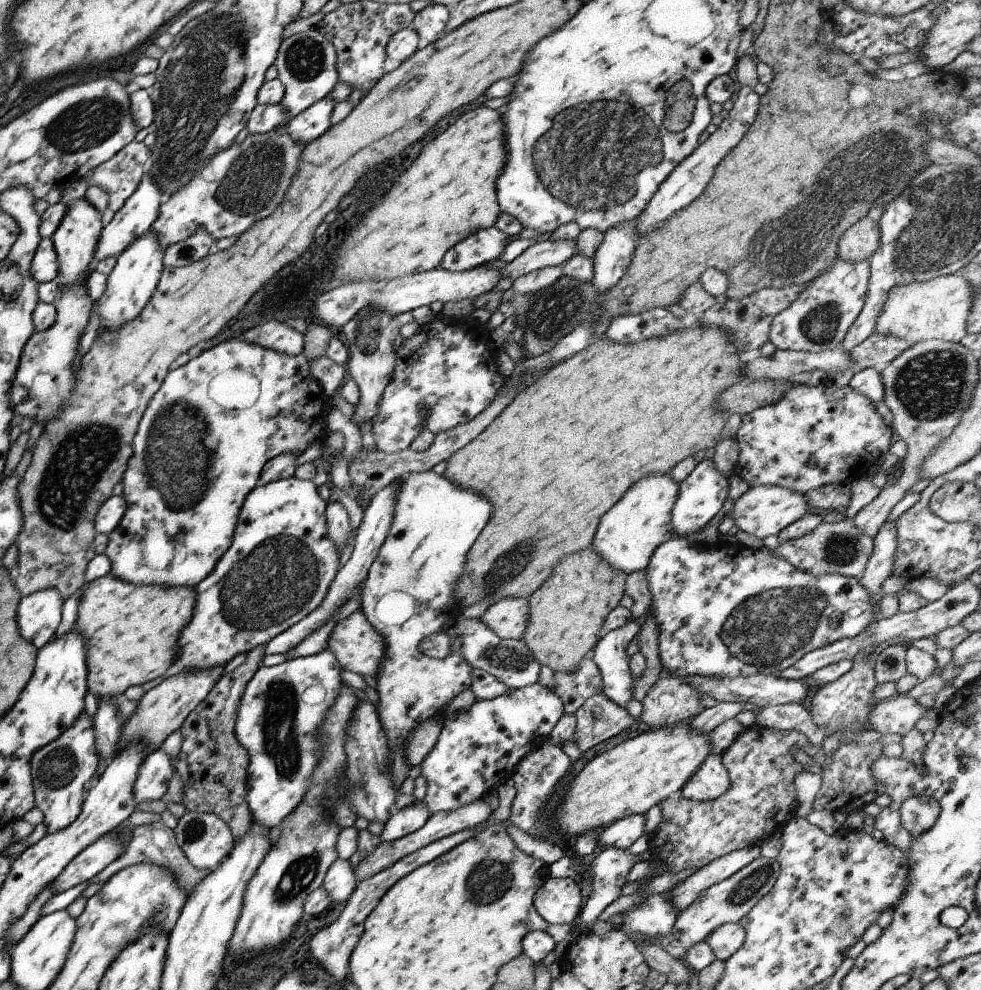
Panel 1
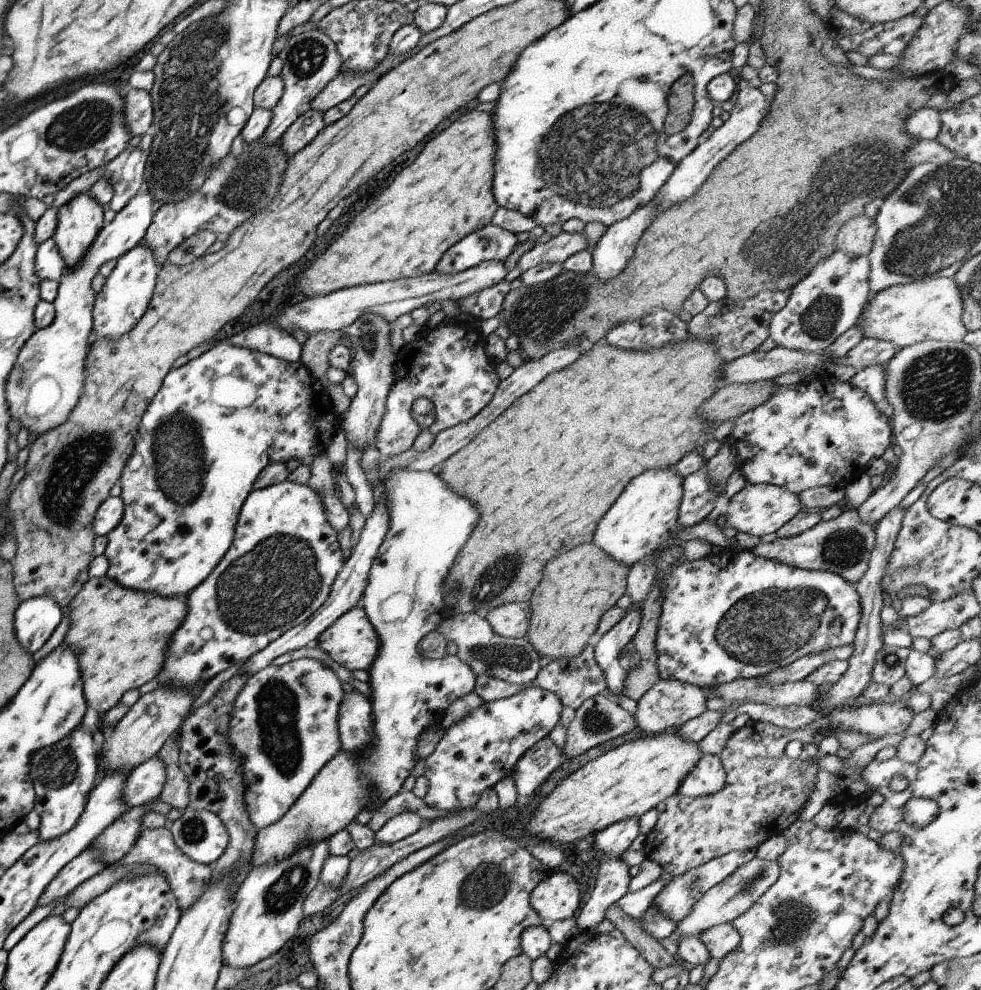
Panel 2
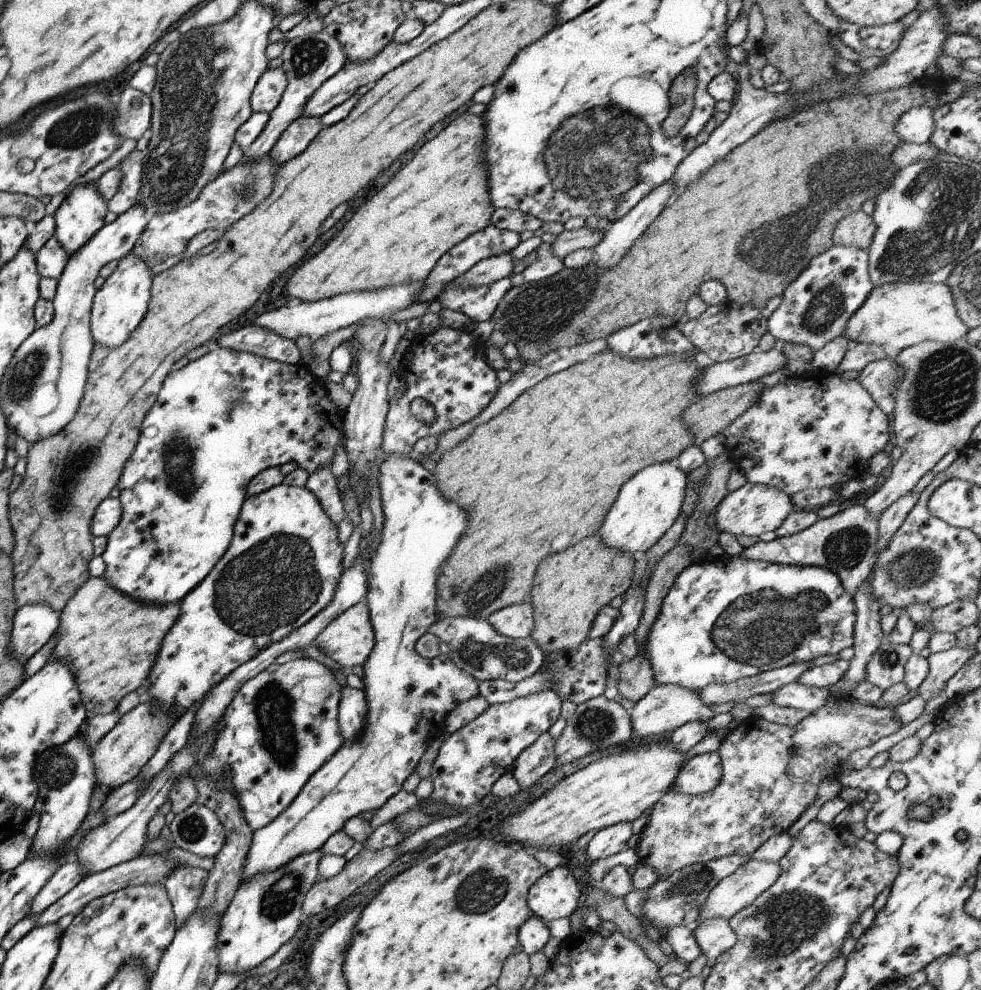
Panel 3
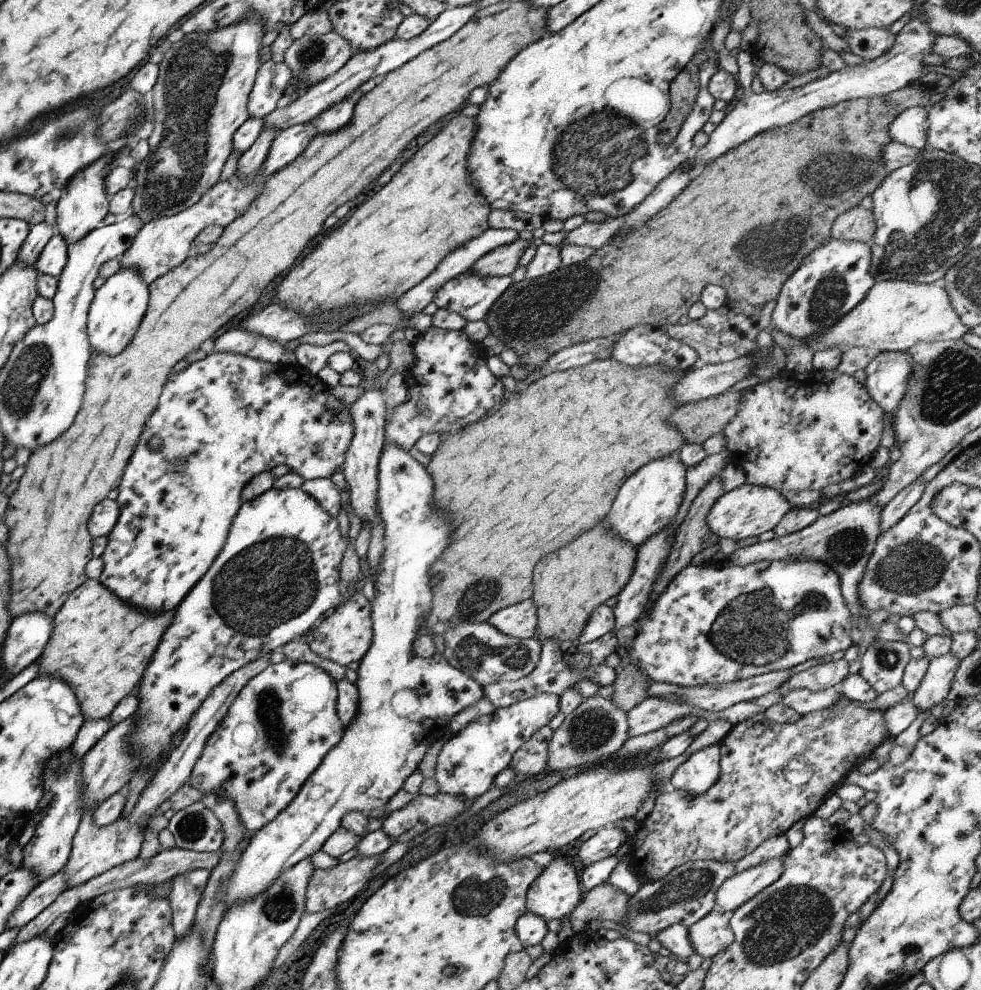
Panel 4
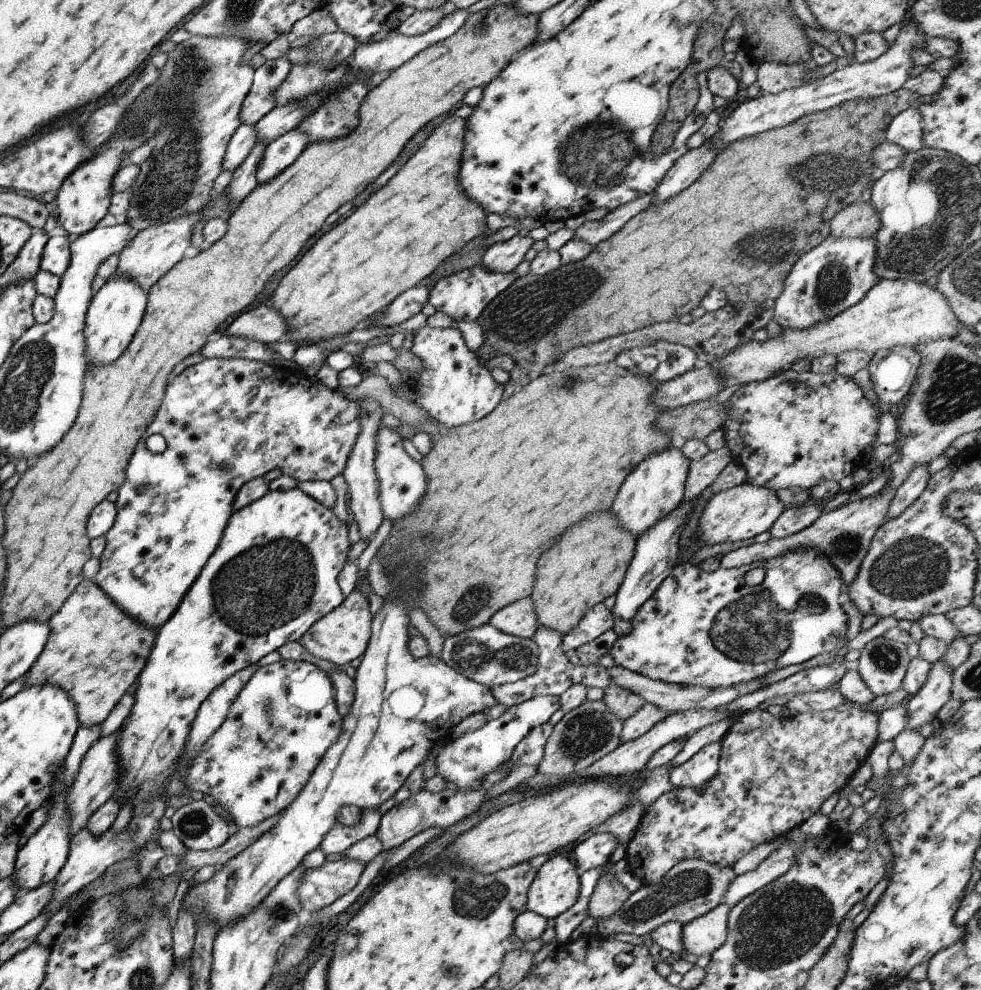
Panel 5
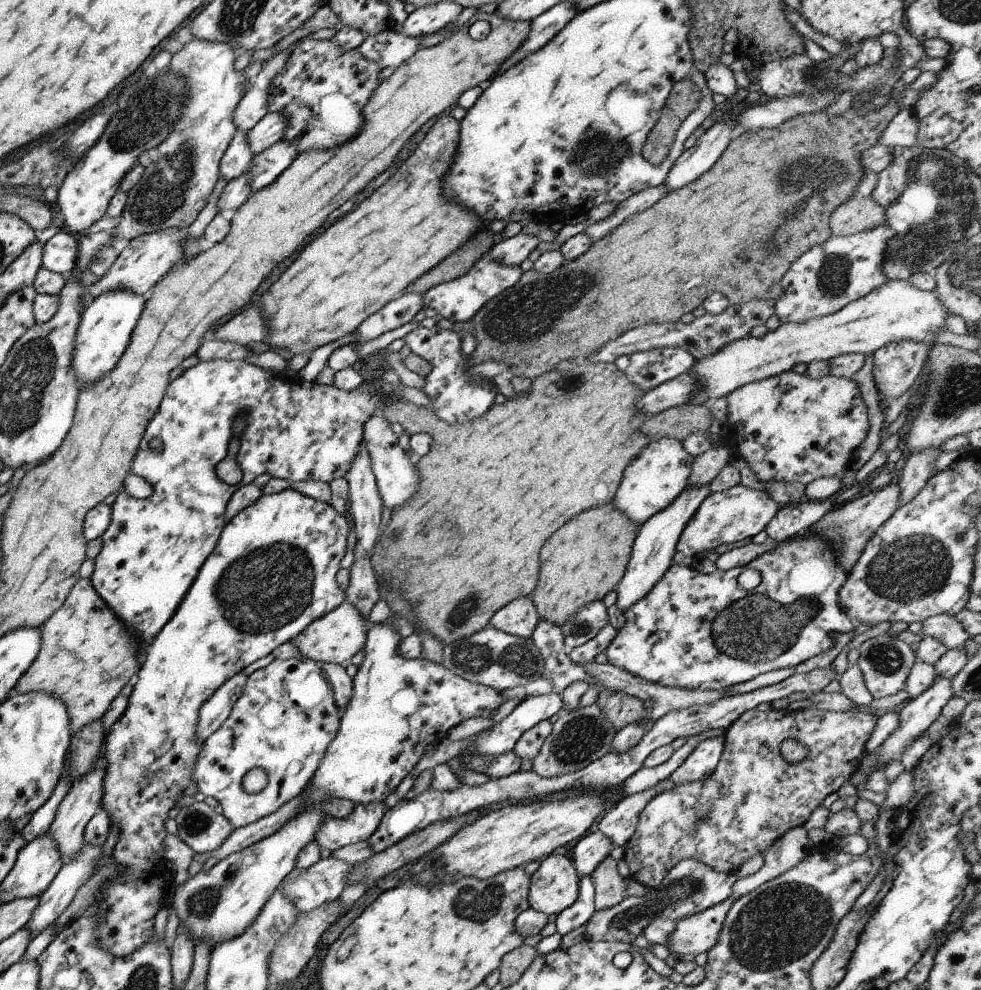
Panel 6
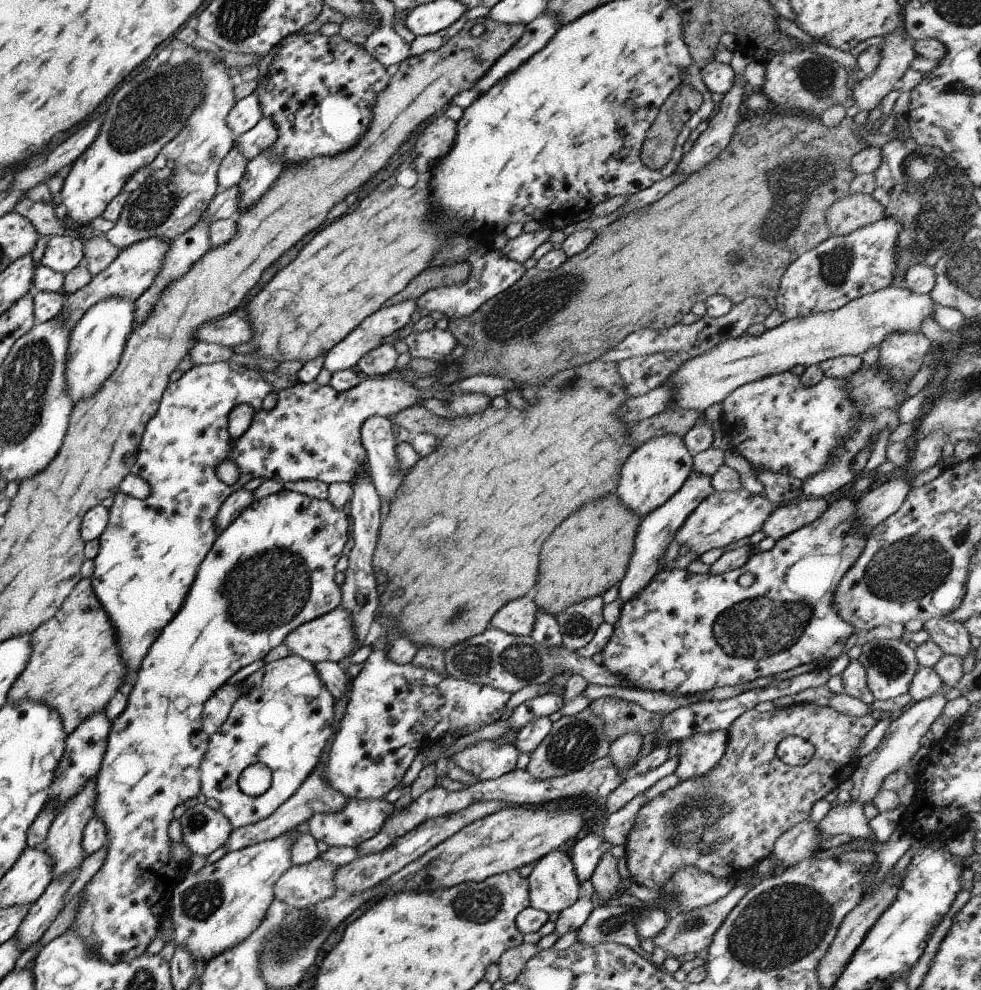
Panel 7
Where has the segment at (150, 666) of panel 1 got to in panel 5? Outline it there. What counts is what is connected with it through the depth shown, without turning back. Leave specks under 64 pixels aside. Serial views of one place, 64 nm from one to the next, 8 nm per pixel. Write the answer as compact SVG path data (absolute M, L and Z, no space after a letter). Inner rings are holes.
M88 579L75 586L61 609L46 624L49 626L47 642L24 675L22 689L42 685L59 687L75 706L79 727L99 725L139 676L159 626L149 628L133 620Z

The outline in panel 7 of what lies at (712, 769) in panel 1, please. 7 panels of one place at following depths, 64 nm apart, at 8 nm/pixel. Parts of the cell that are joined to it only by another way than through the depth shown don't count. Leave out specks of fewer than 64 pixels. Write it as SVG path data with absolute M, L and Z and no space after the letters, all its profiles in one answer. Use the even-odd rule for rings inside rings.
M727 729L693 734L679 741L675 776L681 782L707 774L723 756L727 743Z

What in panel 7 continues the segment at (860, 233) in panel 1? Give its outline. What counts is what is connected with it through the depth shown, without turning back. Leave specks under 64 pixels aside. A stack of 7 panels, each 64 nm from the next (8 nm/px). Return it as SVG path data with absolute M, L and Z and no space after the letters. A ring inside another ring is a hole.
M847 194L833 202L825 214L830 235L846 236L863 226L879 222L885 210L879 202L866 194Z

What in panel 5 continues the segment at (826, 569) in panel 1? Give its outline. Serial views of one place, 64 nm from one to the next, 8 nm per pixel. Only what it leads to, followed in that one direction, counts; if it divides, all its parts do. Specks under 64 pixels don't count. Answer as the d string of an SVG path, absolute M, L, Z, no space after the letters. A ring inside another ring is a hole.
M894 490L879 492L861 500L853 500L849 504L835 508L832 512L821 514L814 524L808 528L801 530L799 533L783 539L773 539L772 537L761 544L751 544L750 546L741 546L733 552L727 552L719 560L719 567L723 569L731 569L739 566L746 566L750 563L755 564L757 561L766 560L778 555L784 555L786 551L793 551L799 548L802 549L816 549L822 556L827 556L828 562L841 574L842 577L842 604L840 608L848 617L848 626L846 632L859 633L859 620L862 620L861 615L852 605L849 600L845 600L846 593L844 590L846 586L855 578L856 570L862 562L864 555L867 553L869 542L875 535L877 528L882 526L887 520L889 504L894 496Z

